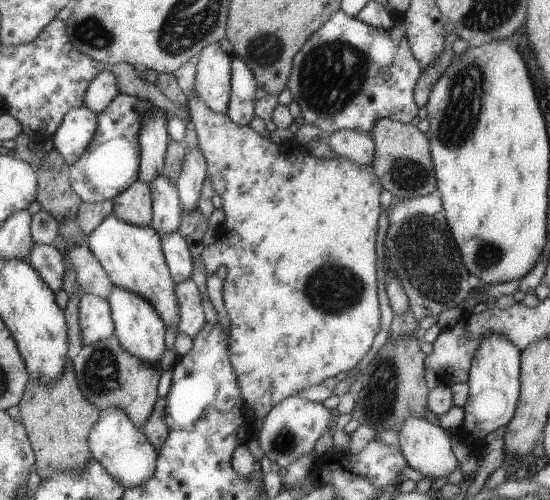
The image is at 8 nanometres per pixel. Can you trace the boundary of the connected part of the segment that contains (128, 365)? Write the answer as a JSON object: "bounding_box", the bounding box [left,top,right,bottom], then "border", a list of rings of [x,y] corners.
{"bounding_box":[72,334,161,428],"border":[[[113,334],[105,340],[83,345],[73,357],[72,364],[76,385],[82,397],[88,400],[91,406],[101,412],[109,407],[121,409],[136,428],[144,425],[157,400],[157,384],[161,374],[158,366],[146,365],[127,354]]]}

